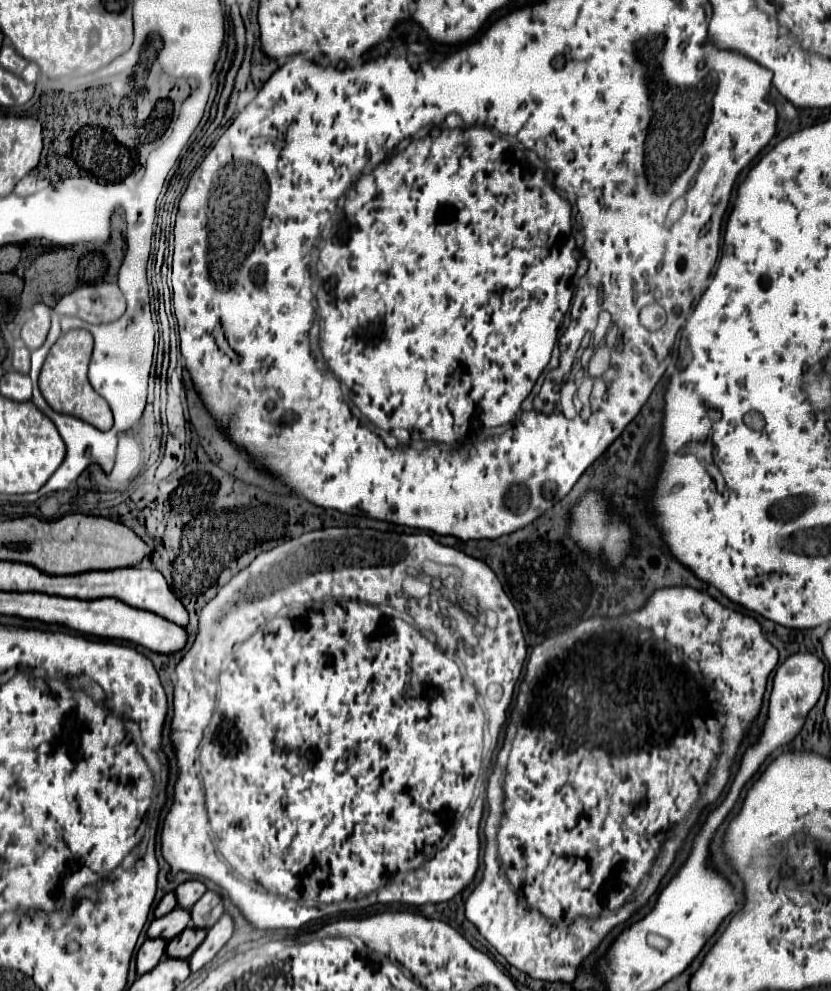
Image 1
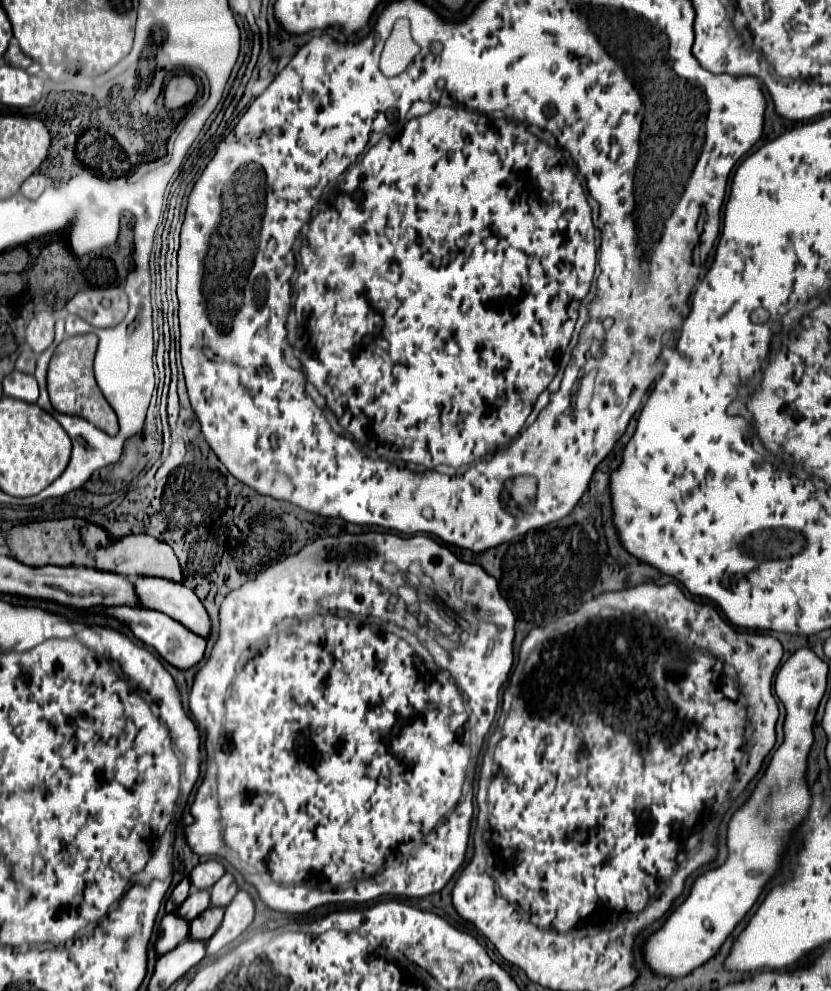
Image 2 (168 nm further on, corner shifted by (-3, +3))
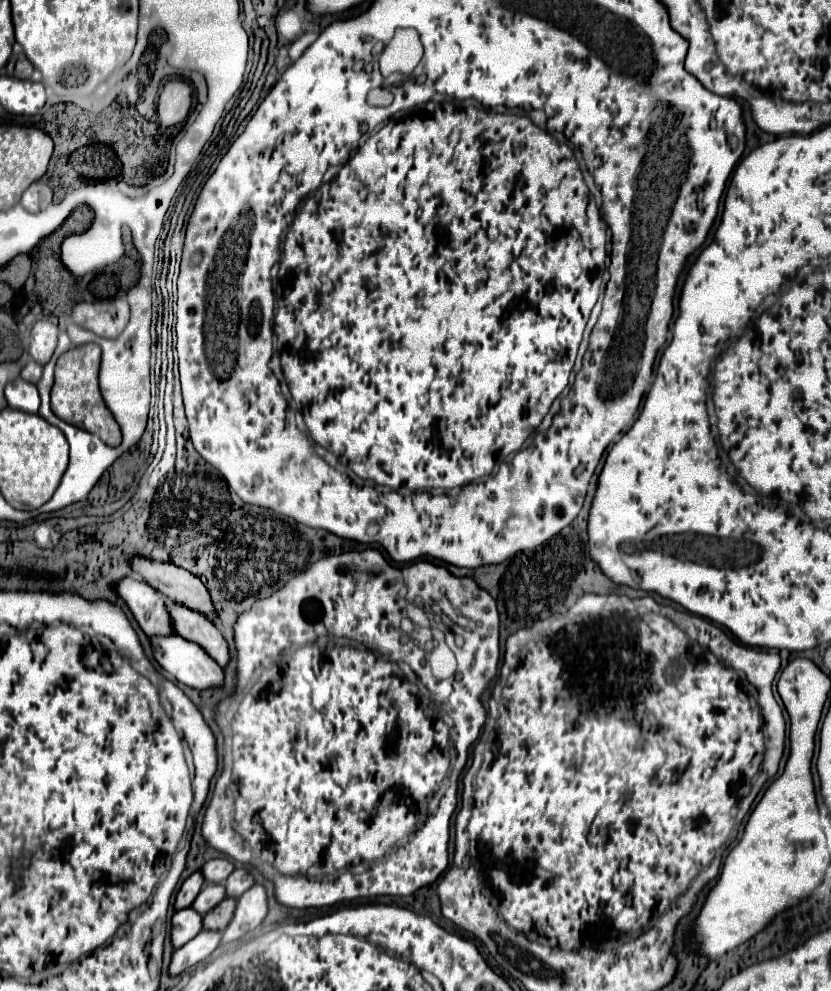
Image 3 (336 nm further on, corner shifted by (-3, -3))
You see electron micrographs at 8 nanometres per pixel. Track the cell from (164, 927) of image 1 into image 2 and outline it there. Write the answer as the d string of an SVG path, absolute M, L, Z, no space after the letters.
M193 890L189 894L189 898L183 902L183 906L177 910L181 916L185 916L185 920L193 920L197 918L203 910L207 910L211 904L211 894L207 890Z

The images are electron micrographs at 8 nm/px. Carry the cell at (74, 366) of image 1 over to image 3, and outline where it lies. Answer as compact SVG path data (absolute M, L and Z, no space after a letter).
M97 344L75 346L67 350L65 354L61 354L55 366L55 384L51 390L51 410L61 420L99 436L105 444L119 446L121 444L119 424L115 422L113 414L105 406L101 392L99 392L99 384L97 384L99 362L101 362L101 348Z

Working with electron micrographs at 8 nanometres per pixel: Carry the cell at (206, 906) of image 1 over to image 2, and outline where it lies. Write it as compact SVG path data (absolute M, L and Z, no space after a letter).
M225 874L213 888L211 888L211 904L213 906L227 906L233 896L237 894L237 882L231 874Z

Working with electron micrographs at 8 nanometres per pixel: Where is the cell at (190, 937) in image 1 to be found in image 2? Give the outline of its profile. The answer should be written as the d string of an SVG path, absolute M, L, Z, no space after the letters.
M209 906L209 910L199 914L191 922L191 938L209 940L217 932L217 928L221 926L223 914L225 914L225 908L221 908L221 906Z

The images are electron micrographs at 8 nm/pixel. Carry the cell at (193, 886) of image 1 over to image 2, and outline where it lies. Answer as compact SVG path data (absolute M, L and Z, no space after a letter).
M209 860L209 862L203 862L203 864L197 864L191 872L191 884L193 888L199 888L199 890L207 890L211 888L221 876L225 874L225 866L217 860Z

